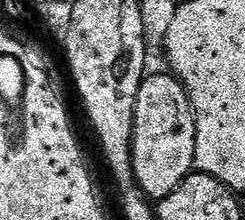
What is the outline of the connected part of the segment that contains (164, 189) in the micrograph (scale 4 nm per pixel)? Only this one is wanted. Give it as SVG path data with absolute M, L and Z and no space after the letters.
M167 71L164 72L158 73L157 76L145 75L138 90L138 102L134 106L132 169L136 175L136 185L153 202L166 199L187 176L192 175L195 169L195 111L180 81Z

